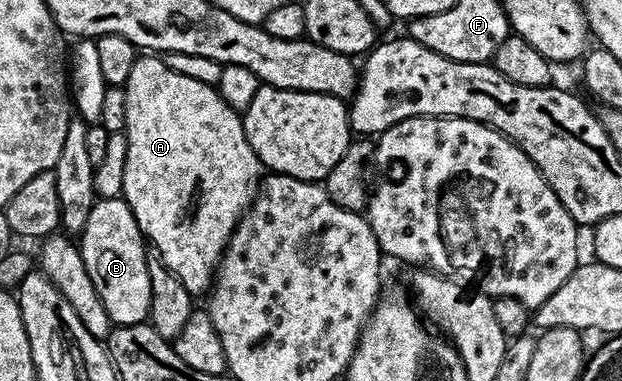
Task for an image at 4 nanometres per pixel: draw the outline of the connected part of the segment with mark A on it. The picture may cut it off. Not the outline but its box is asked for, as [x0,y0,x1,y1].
[122,54,262,294]

